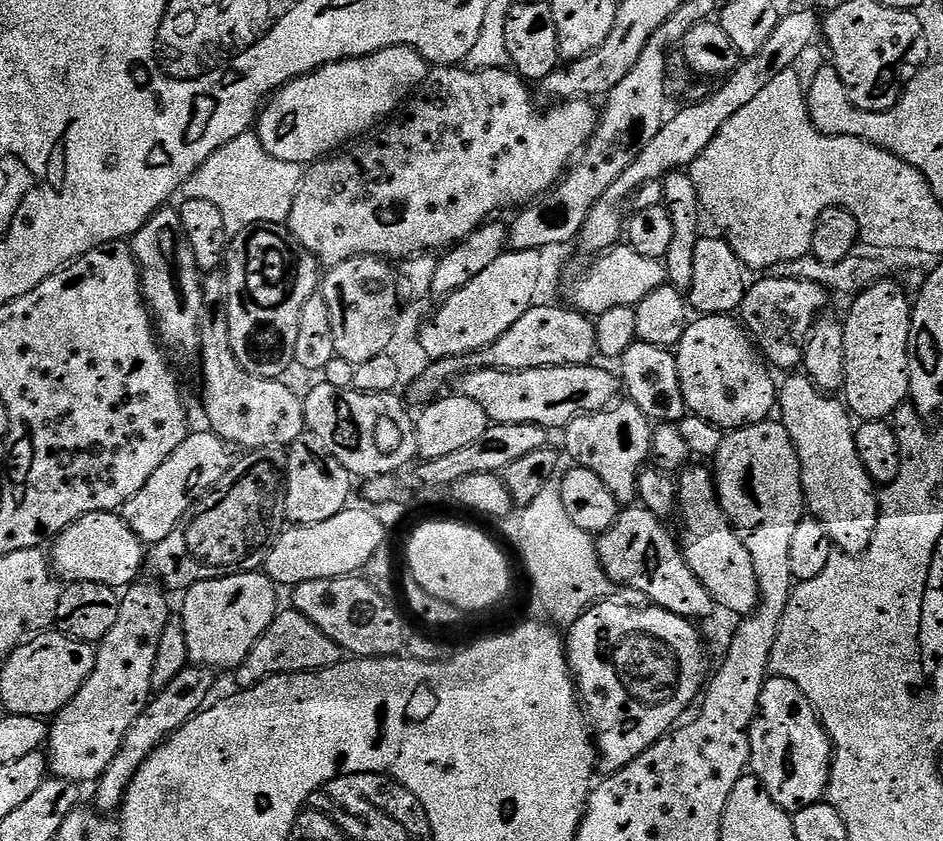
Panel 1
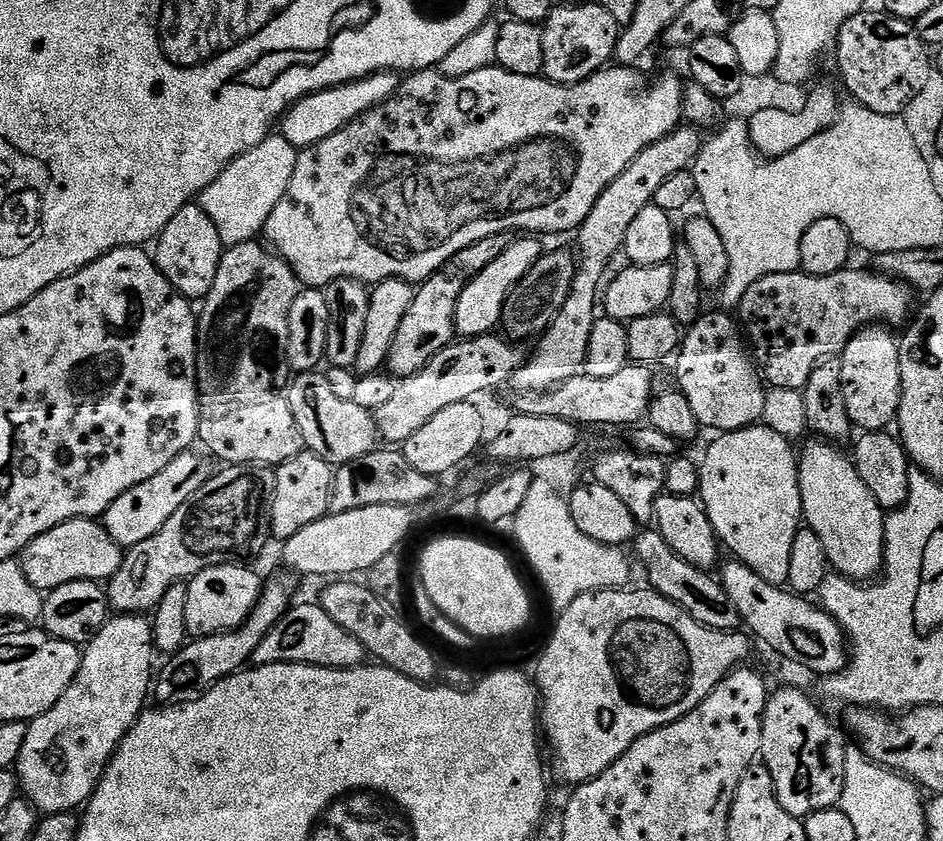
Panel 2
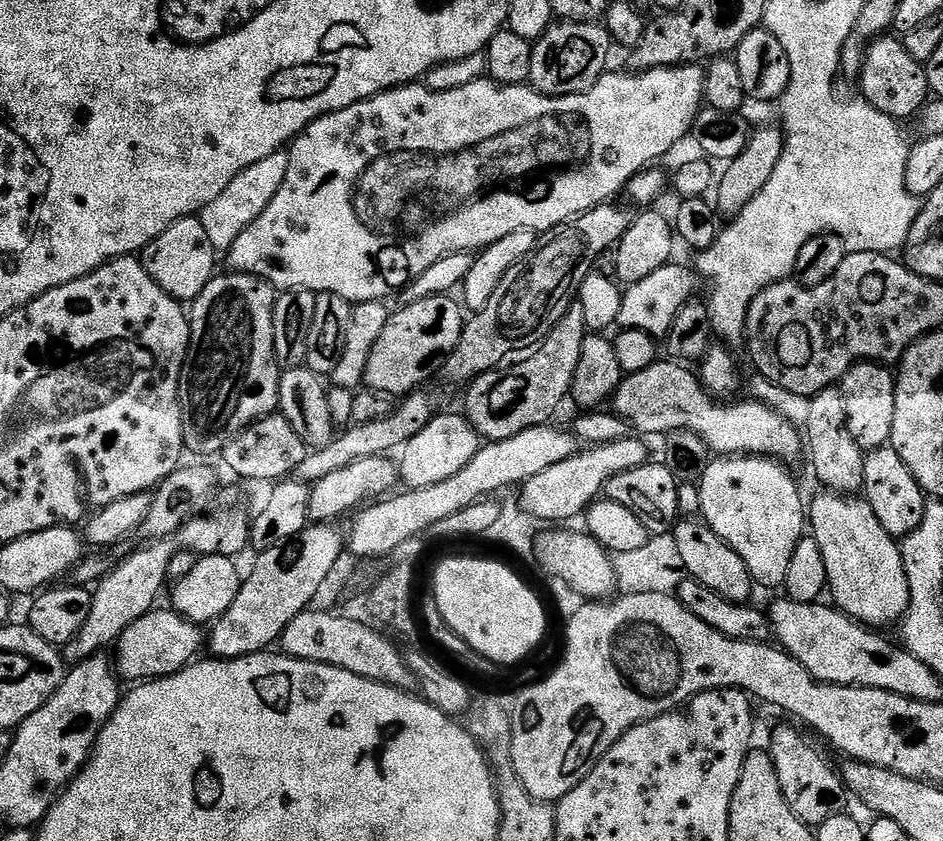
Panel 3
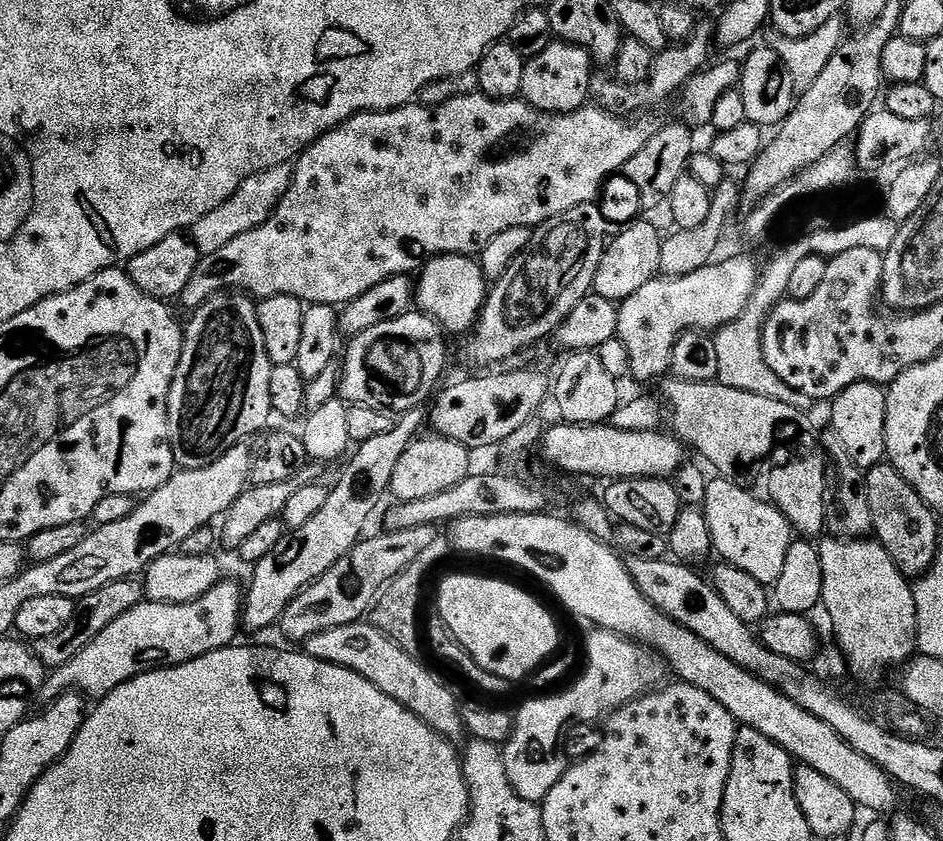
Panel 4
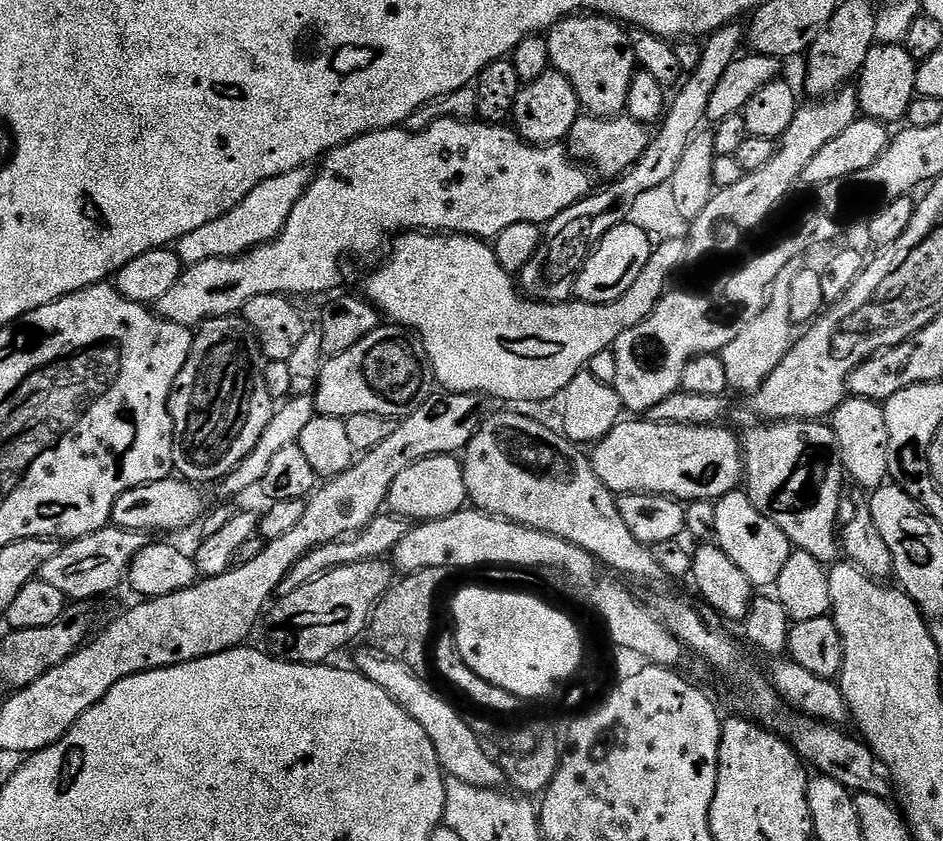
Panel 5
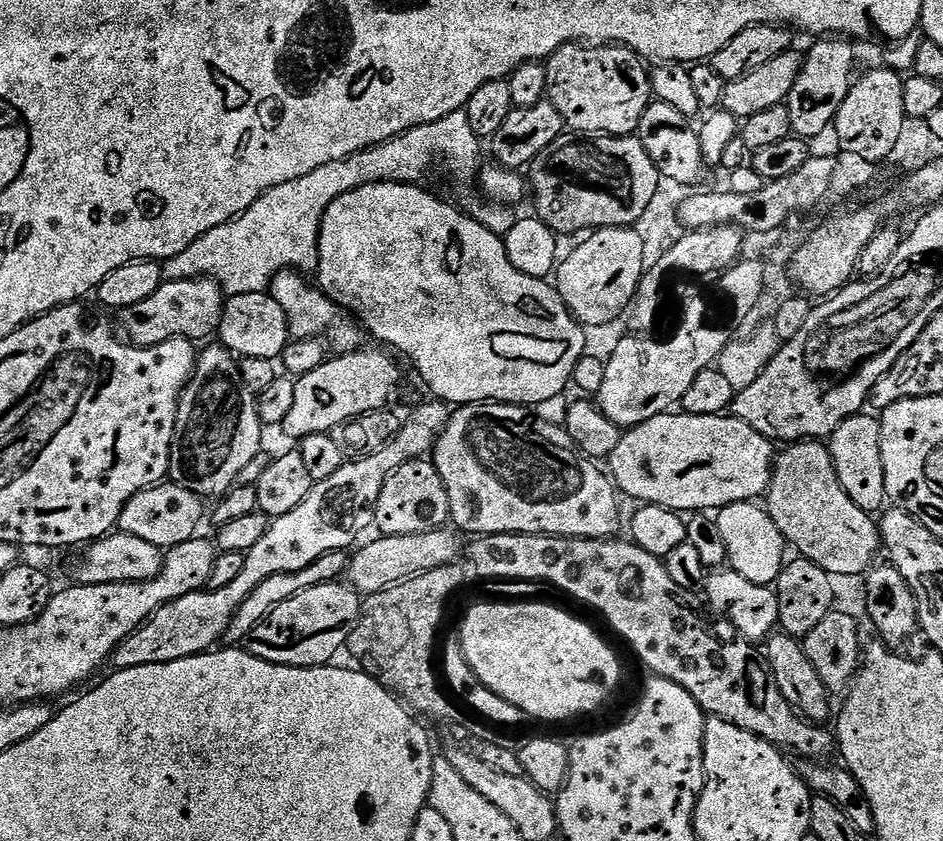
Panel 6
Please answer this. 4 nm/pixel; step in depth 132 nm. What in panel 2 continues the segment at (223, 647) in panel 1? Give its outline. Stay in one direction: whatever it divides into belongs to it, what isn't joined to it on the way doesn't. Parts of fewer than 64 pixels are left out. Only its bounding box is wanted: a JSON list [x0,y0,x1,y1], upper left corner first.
[186,563,262,638]

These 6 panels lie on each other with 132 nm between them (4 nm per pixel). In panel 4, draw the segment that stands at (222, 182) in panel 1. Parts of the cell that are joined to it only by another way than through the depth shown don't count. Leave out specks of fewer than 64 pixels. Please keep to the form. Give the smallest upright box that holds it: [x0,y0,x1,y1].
[190,164,293,257]

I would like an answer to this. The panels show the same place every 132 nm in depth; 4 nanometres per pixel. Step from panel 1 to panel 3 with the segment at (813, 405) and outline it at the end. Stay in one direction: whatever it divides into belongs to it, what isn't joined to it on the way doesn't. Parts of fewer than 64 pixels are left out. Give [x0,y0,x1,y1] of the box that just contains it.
[806,490,910,630]

